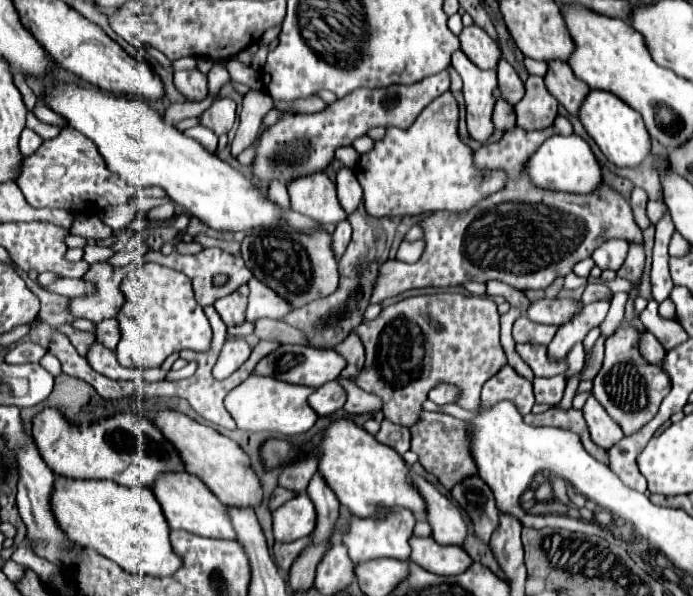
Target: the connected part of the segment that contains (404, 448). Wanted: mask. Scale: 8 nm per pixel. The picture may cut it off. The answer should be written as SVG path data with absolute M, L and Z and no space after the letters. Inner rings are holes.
M381 421L381 429L375 433L375 439L383 445L393 447L399 455L403 455L409 451L411 435L409 435L409 427L401 427L391 421Z

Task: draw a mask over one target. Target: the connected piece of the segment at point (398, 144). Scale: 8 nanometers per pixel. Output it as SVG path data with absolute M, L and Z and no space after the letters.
M451 91L435 97L415 119L409 129L387 127L385 137L375 141L375 147L361 155L359 165L355 165L357 181L363 187L363 201L365 209L373 217L395 217L395 215L421 215L421 213L435 213L435 211L449 211L449 213L463 213L469 211L473 205L483 201L487 195L501 191L507 185L505 171L481 173L473 161L473 149L465 145L457 135L459 123L459 107Z

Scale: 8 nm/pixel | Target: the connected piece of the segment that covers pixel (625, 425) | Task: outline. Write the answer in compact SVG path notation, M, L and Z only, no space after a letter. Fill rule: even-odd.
M629 293L629 303L625 307L625 325L605 341L605 359L603 359L603 367L601 371L595 375L593 381L593 395L597 397L597 401L609 411L609 415L613 419L617 419L617 423L621 425L625 435L631 435L635 431L639 431L645 423L649 423L657 411L661 401L665 399L665 395L671 391L671 381L669 375L655 367L649 365L637 349L637 331L633 331L627 323L635 317L633 313L633 299L635 293Z

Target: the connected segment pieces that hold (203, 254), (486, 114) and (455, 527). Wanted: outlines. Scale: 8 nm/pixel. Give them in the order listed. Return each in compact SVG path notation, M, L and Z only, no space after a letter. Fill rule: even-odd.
M203 249L199 251L197 255L179 255L179 253L171 253L171 255L163 255L159 251L147 251L143 255L143 261L153 261L153 263L159 263L163 267L169 267L169 269L175 269L175 271L181 271L185 273L189 279L191 279L191 285L193 285L193 293L195 293L195 299L199 305L213 305L219 297L223 295L229 295L233 293L239 285L247 283L253 275L251 271L245 267L243 259L241 257L235 257L235 255L229 255L221 249ZM215 275L225 275L227 277L227 283L225 285L215 285L213 283L213 277Z
M455 51L451 57L455 71L463 79L463 97L467 109L467 129L475 141L485 141L493 133L493 89L497 85L497 71L479 69L463 51Z
M413 475L413 479L415 479L415 487L421 491L421 495L427 501L425 519L433 529L433 539L441 545L465 545L467 523L459 513L459 507L425 479L417 475Z

